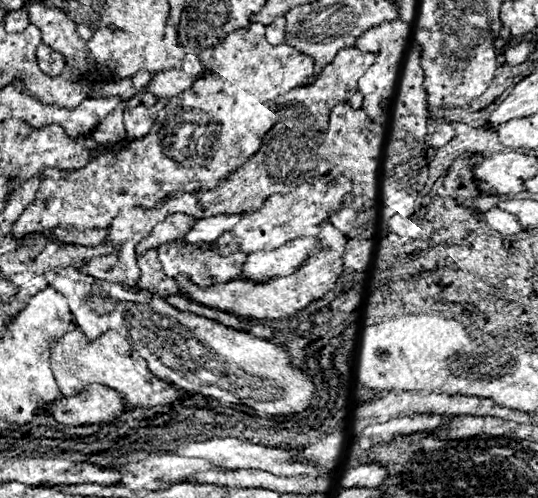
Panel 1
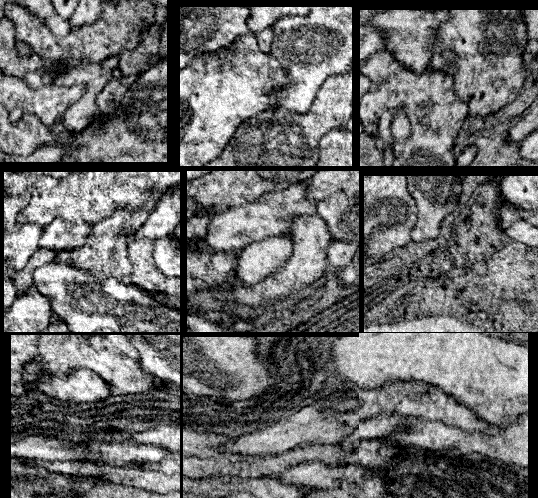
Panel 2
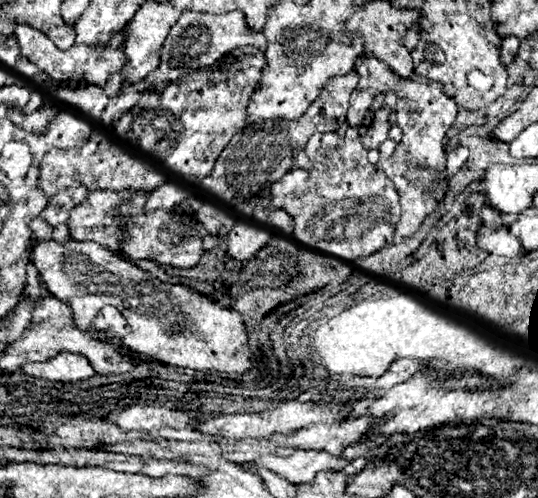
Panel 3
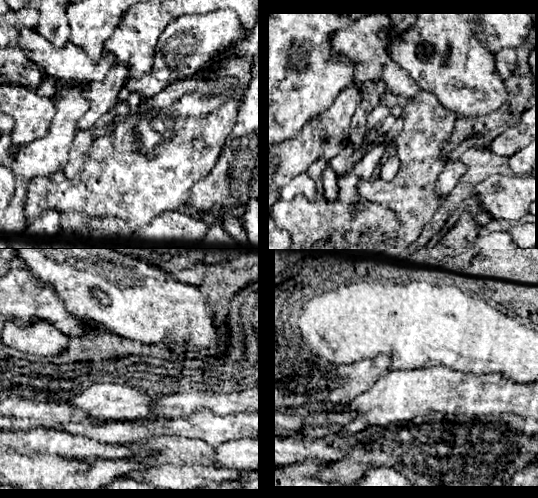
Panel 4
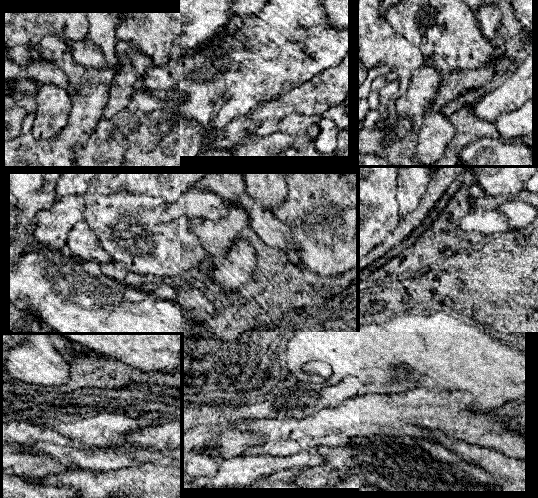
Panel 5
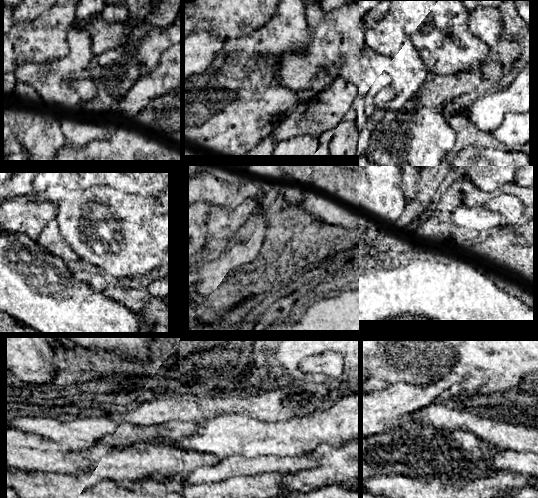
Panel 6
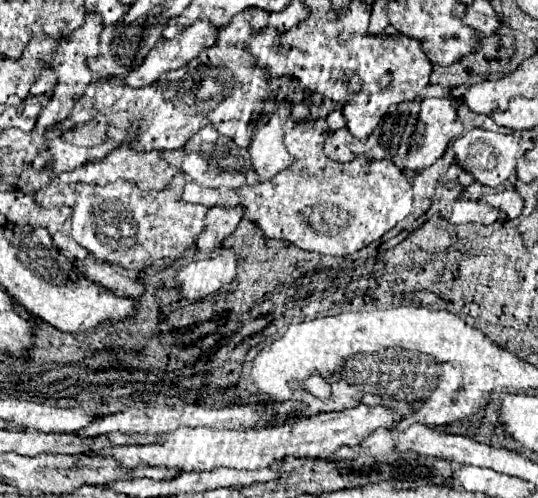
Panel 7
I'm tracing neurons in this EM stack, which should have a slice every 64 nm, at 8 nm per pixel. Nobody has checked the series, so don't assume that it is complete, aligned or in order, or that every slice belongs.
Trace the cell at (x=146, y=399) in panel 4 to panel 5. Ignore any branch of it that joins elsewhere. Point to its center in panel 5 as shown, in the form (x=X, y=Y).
(x=105, y=429)

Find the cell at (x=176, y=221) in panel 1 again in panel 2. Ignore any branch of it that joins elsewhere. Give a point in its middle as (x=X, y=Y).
(x=174, y=210)

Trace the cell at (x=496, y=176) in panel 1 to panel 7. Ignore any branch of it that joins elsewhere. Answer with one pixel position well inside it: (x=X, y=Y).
(x=491, y=158)

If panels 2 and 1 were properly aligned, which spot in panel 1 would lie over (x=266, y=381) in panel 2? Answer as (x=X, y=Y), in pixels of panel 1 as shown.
(x=292, y=392)

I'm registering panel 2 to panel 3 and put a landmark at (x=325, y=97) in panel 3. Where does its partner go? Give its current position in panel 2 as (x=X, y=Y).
(x=330, y=99)

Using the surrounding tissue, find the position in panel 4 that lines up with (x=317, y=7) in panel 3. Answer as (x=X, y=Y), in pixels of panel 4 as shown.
(x=318, y=18)

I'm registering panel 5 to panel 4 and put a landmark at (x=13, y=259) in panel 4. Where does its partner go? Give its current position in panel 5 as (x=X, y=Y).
(x=34, y=304)

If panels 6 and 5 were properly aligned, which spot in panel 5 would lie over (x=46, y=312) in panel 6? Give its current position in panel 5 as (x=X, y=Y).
(x=74, y=319)

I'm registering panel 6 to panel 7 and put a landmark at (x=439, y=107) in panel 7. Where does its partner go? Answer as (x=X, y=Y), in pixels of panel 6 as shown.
(x=432, y=113)

